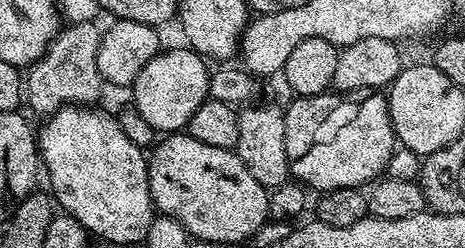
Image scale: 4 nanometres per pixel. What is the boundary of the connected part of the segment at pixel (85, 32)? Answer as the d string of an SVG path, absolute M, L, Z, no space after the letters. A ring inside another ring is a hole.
M89 19L83 23L70 23L63 28L51 43L45 55L29 68L24 79L24 95L28 107L39 111L42 117L49 117L59 107L67 105L94 105L99 101L104 80L96 65L96 53L104 30L101 22Z

